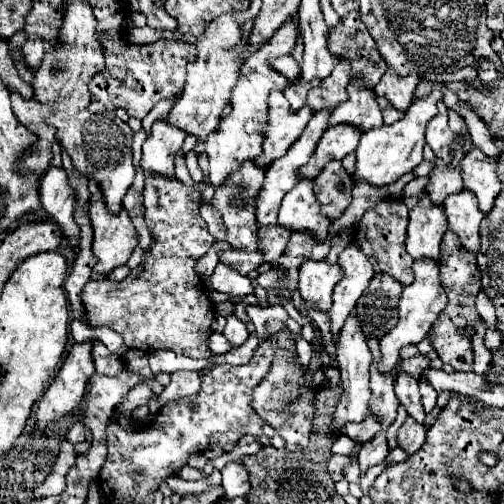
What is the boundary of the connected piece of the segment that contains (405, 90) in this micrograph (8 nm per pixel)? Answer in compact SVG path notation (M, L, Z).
M388 67L388 71L382 75L382 79L374 87L374 91L376 91L376 95L386 97L396 109L406 111L412 103L412 93L416 89L416 83L418 83L416 73L400 77L392 67Z

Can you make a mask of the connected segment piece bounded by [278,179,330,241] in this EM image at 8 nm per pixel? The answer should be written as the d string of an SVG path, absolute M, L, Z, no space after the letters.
M302 179L290 193L286 193L280 205L278 223L292 231L310 229L320 241L326 237L330 219L320 211L320 201L314 193L314 179Z

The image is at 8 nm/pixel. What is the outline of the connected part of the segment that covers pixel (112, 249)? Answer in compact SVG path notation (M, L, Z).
M88 183L88 189L90 189L90 195L92 195L90 197L90 221L92 221L92 227L94 227L92 251L98 257L98 263L96 263L94 271L106 275L114 267L120 267L120 265L124 265L128 261L132 249L138 245L138 235L136 235L136 229L134 229L132 219L126 213L126 209L120 209L118 213L110 213L110 209L106 207L104 195L100 191L100 185L90 185Z

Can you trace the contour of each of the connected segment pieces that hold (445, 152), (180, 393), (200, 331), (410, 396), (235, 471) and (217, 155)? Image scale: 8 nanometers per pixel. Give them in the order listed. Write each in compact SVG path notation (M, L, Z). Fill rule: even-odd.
M438 101L438 115L430 119L426 127L426 143L432 147L436 157L440 157L444 163L450 163L450 147L456 141L456 133L448 127L448 107Z
M176 371L172 373L172 381L164 387L158 397L152 397L148 403L151 415L156 415L164 405L178 403L186 397L192 397L200 391L200 373L198 371Z
M146 175L146 187L144 187L144 219L148 229L152 231L152 245L146 249L142 265L138 271L130 271L130 275L116 283L108 277L100 281L86 283L86 289L82 293L82 303L86 307L86 319L94 327L110 327L116 333L122 335L124 345L128 349L140 349L144 353L158 351L158 349L170 349L178 355L190 357L190 359L212 359L214 353L208 347L208 339L212 335L212 321L214 321L214 305L210 297L204 295L204 283L202 277L194 271L196 261L214 247L216 239L208 233L206 221L198 215L202 193L196 189L196 185L186 187L176 177L164 177L164 175Z
M398 373L396 375L396 385L394 385L394 391L396 391L396 397L398 401L406 407L408 415L414 417L418 423L424 423L424 409L422 409L422 403L420 403L420 391L418 391L418 381L408 375L408 373Z
M242 459L230 461L222 469L222 487L226 491L226 497L240 497L250 491L250 479L248 479L248 467Z
M288 17L282 27L258 49L240 69L240 77L232 89L232 113L224 119L220 119L220 127L206 137L206 141L196 145L196 153L206 153L210 159L210 173L208 181L214 187L220 187L228 173L240 167L242 161L254 159L262 153L262 141L268 129L268 95L272 91L284 91L288 85L288 79L270 67L270 59L278 59L284 55L290 55L298 41L298 27L294 25L294 19Z

